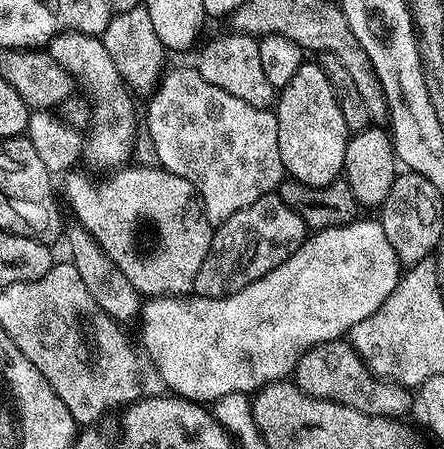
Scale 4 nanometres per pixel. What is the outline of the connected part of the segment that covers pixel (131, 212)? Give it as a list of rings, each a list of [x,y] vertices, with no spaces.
[[[121,166],[110,174],[106,180],[92,180],[89,176],[84,176],[80,170],[73,170],[64,177],[65,196],[63,192],[63,200],[69,203],[71,211],[77,215],[76,223],[80,225],[89,236],[101,248],[101,253],[109,258],[111,262],[123,270],[123,278],[127,278],[127,282],[131,282],[131,286],[135,286],[135,290],[141,293],[145,298],[162,298],[176,297],[181,298],[186,294],[193,292],[193,283],[195,282],[195,274],[199,274],[199,270],[203,266],[203,258],[207,258],[209,247],[213,241],[215,231],[214,225],[210,224],[209,219],[205,216],[205,209],[201,206],[201,197],[198,196],[195,186],[191,186],[191,182],[187,182],[187,178],[179,178],[179,174],[171,174],[163,167],[142,168],[140,166]]]

